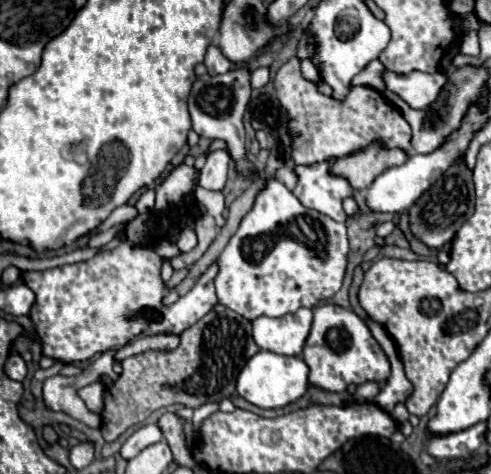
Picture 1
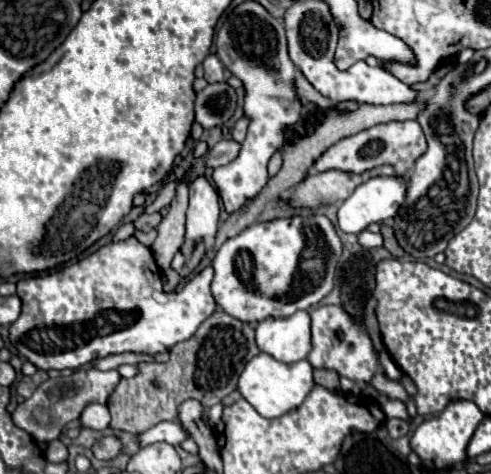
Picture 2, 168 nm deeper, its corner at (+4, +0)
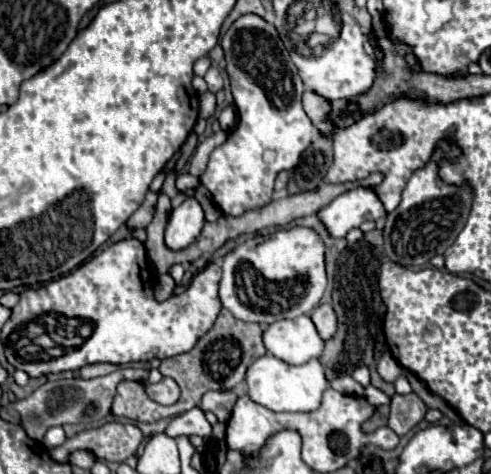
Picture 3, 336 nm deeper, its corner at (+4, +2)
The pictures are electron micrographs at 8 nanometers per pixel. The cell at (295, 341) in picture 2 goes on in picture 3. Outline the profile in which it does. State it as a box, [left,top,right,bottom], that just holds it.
[264,315,324,365]

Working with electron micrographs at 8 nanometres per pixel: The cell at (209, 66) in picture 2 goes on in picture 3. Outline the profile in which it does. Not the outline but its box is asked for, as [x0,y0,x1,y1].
[204,67,224,93]

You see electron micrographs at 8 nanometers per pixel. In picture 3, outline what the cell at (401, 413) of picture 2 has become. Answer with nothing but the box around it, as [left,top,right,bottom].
[364,385,390,407]

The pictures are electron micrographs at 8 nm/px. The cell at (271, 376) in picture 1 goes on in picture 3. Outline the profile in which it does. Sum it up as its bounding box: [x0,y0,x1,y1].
[246,353,328,411]

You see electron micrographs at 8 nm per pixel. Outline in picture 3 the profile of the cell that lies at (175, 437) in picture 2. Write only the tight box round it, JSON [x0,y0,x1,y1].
[166,407,212,437]

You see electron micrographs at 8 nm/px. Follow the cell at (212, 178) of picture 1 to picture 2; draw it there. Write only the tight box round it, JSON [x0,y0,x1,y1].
[186,175,220,239]

